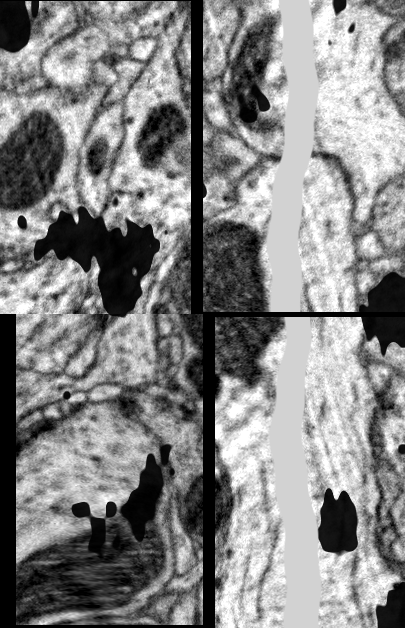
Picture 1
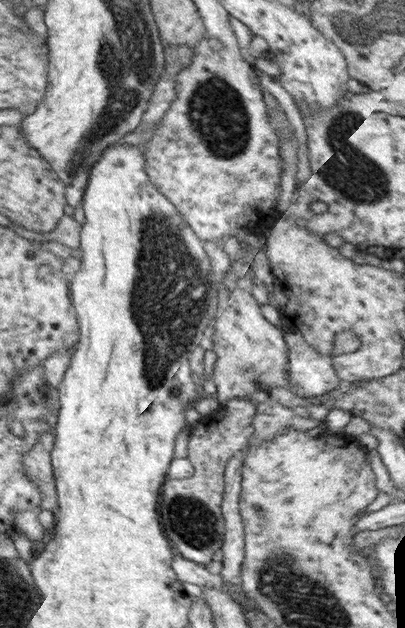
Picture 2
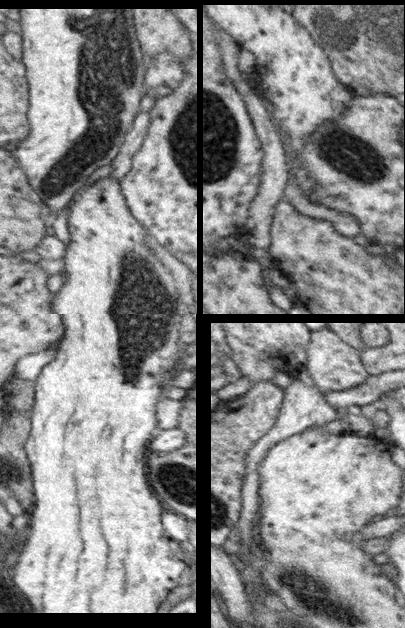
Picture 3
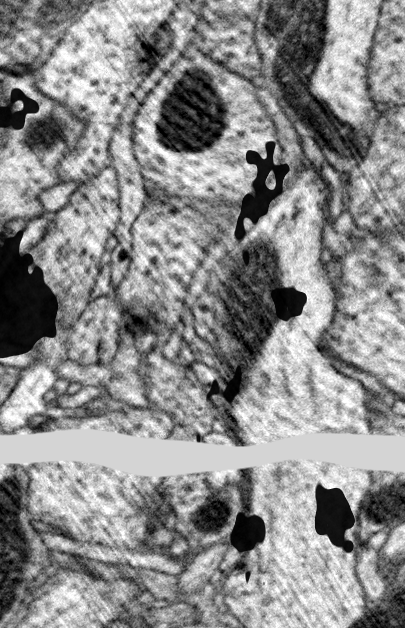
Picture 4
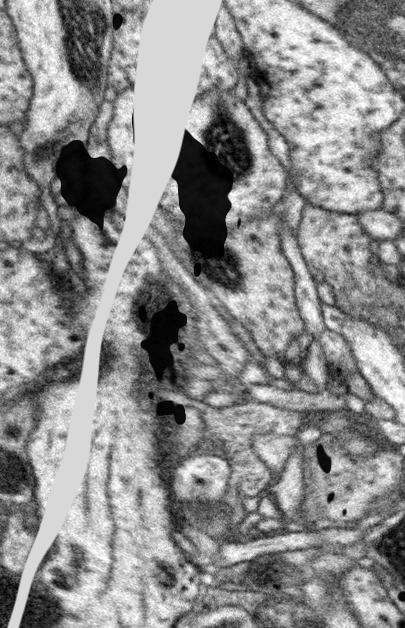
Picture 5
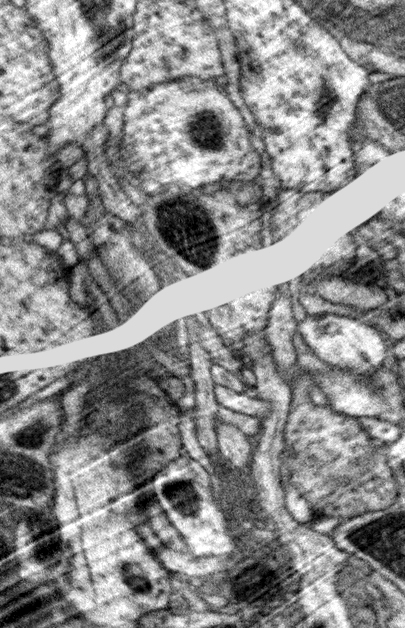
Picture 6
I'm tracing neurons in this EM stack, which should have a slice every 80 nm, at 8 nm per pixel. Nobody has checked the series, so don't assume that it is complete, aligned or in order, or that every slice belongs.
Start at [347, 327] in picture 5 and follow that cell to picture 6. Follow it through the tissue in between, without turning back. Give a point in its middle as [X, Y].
[346, 344]

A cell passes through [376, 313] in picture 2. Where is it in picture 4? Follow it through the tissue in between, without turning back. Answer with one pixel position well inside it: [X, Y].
[70, 257]

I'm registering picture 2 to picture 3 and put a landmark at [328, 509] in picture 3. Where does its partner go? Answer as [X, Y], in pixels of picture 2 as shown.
[304, 513]

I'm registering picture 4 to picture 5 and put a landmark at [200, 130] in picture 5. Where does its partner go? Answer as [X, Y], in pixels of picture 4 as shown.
[223, 103]

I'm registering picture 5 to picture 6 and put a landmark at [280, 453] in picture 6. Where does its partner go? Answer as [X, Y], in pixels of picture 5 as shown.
[310, 447]

